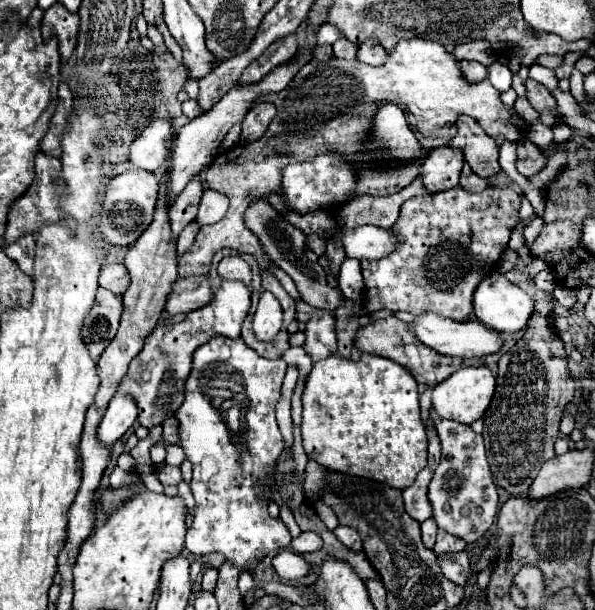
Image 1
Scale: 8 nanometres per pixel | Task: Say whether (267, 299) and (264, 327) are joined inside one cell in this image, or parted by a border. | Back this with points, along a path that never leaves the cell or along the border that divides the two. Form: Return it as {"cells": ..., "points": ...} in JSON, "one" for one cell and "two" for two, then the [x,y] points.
{"cells":"one","points":[[260,326]]}

